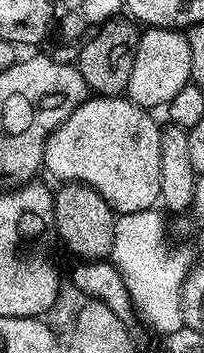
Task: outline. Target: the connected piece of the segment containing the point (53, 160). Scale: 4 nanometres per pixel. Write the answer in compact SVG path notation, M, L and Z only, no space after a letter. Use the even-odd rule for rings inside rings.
M124 96L105 98L89 97L64 123L56 129L44 145L43 169L49 170L61 183L84 182L94 188L110 203L117 215L133 214L151 210L160 199L160 161L162 144L160 143L161 123L151 118L143 106Z

